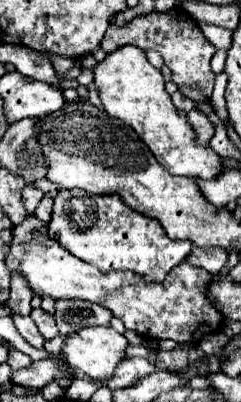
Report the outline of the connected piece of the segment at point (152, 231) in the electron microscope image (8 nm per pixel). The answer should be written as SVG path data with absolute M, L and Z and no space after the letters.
M82 190L58 192L54 198L52 220L48 224L50 236L62 244L72 256L108 270L130 270L144 280L164 280L164 276L184 262L192 250L188 240L170 240L158 220L150 220L144 214L130 210L118 196L94 196Z

